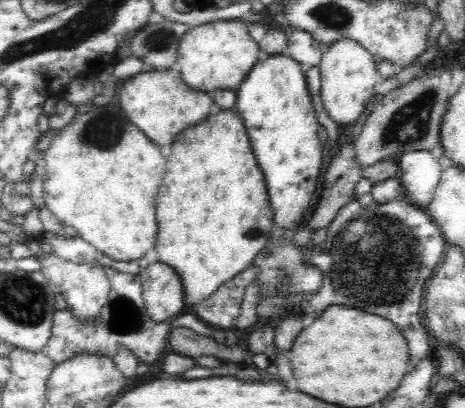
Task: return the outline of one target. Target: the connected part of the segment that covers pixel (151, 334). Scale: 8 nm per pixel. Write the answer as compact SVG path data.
M139 275L126 276L126 282L121 280L112 281L112 302L107 302L93 322L82 323L72 317L68 311L57 311L54 314L54 325L52 326L52 337L45 346L44 353L54 362L60 365L62 362L75 358L77 355L96 355L114 359L120 350L126 349L136 355L136 359L151 365L162 356L164 346L169 338L172 328L186 328L200 337L213 339L213 329L202 323L189 311L177 315L168 322L154 324L146 313L142 300L141 278Z

